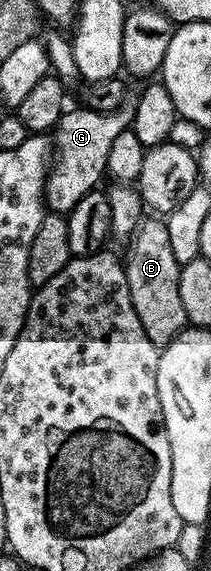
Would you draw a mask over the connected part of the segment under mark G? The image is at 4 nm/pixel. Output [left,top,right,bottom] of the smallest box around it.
[44,106,133,214]

